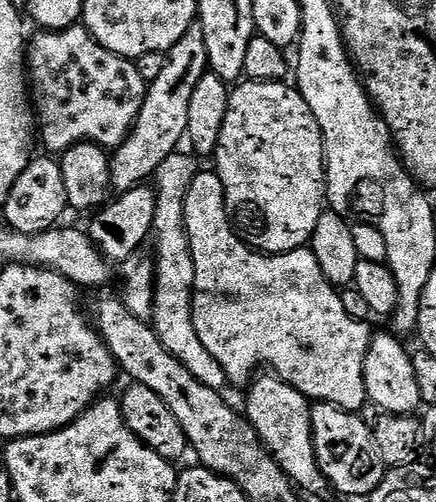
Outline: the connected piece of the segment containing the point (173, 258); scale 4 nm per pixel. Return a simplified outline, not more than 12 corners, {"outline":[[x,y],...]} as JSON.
{"outline":[[177,150],[153,177],[157,338],[201,382],[229,381],[193,326],[185,194],[201,164]]}

